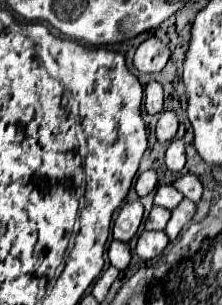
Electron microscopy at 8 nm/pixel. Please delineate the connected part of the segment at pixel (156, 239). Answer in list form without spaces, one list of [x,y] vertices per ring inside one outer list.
[[[143,230],[139,234],[135,252],[139,254],[139,258],[151,260],[151,258],[159,256],[165,250],[167,244],[169,244],[169,238],[167,238],[165,232],[147,232],[147,230]]]

